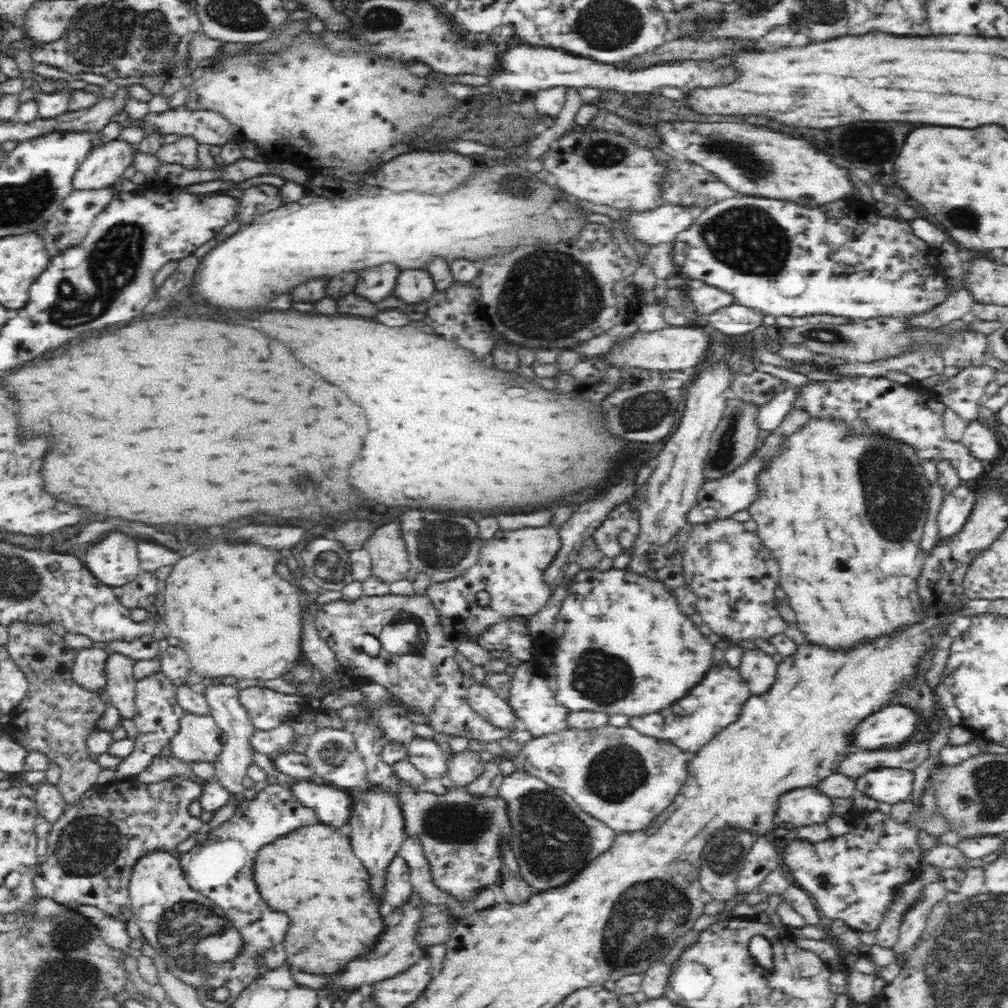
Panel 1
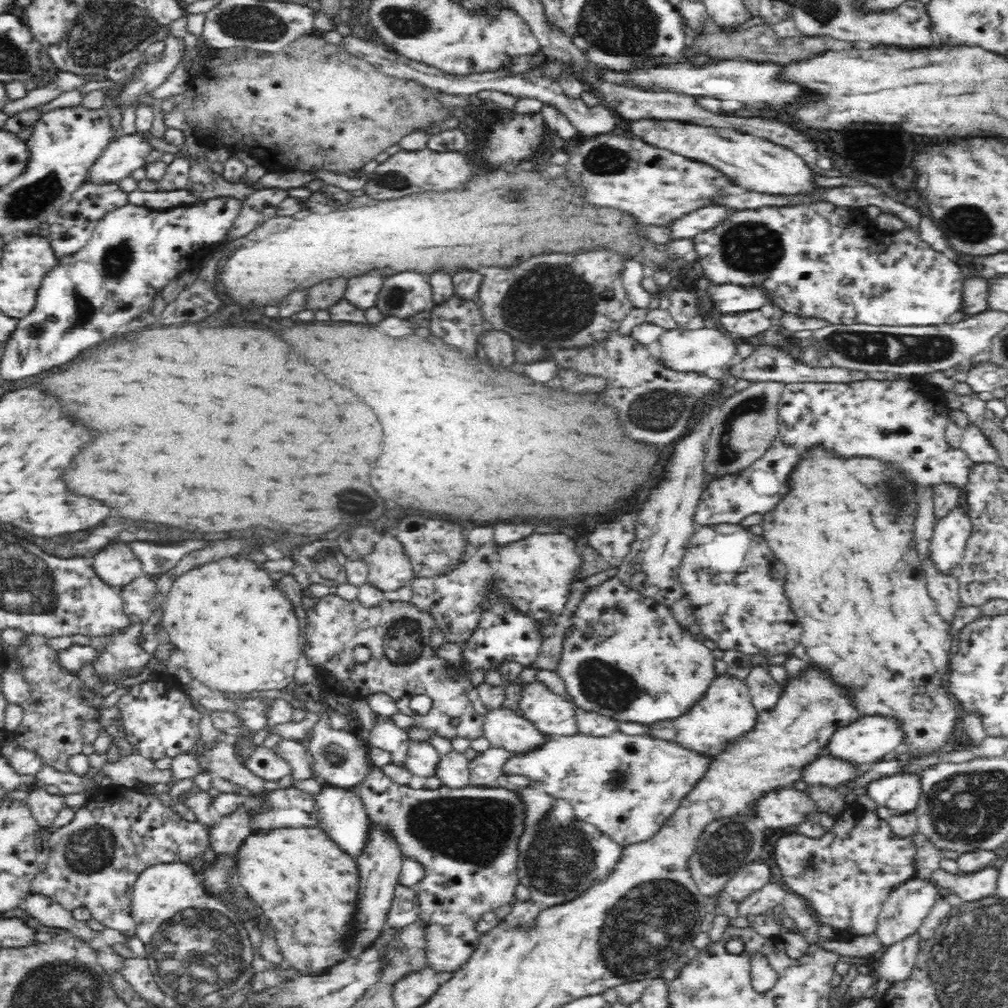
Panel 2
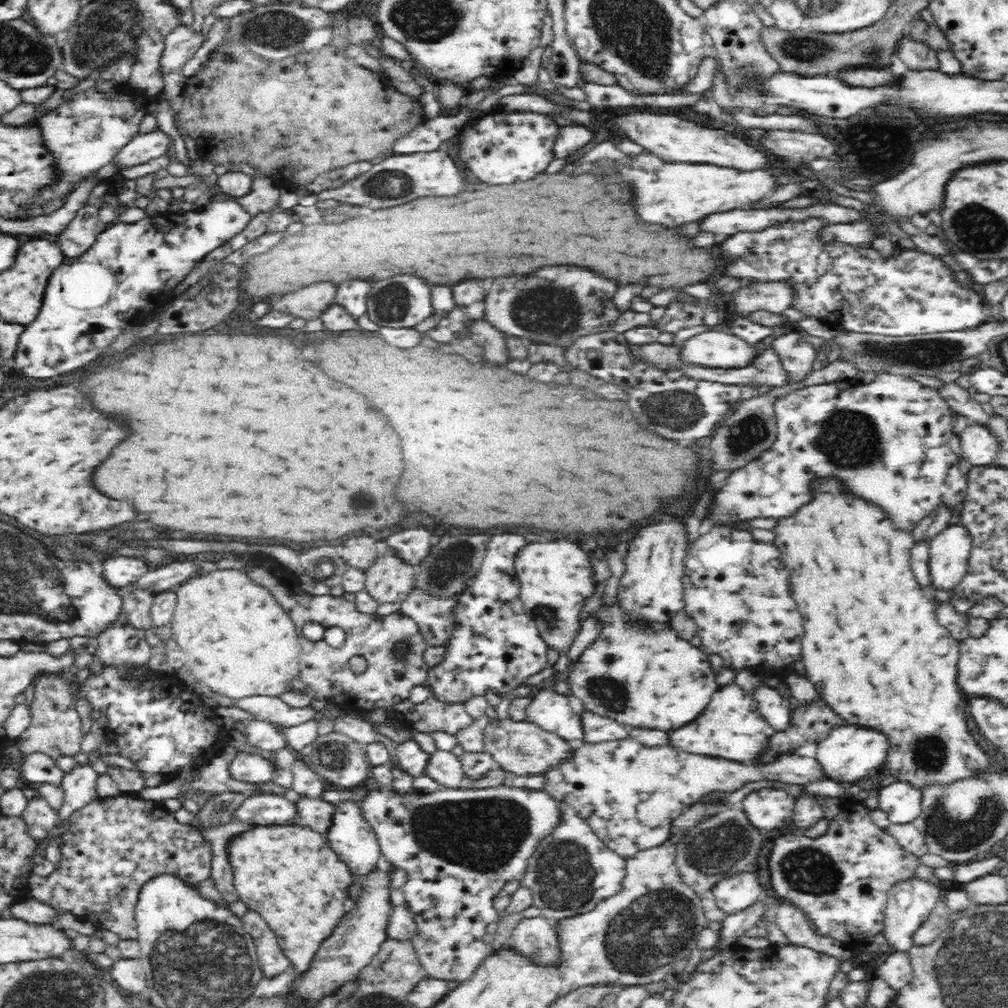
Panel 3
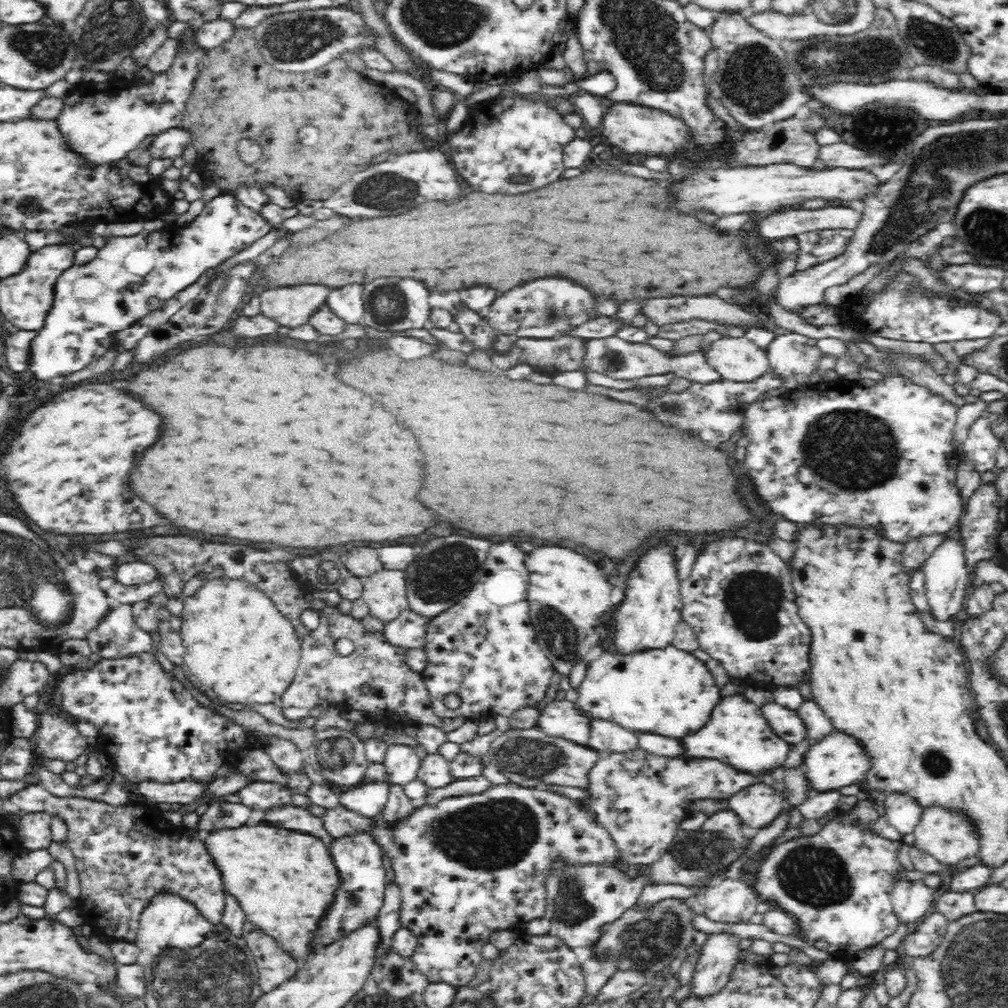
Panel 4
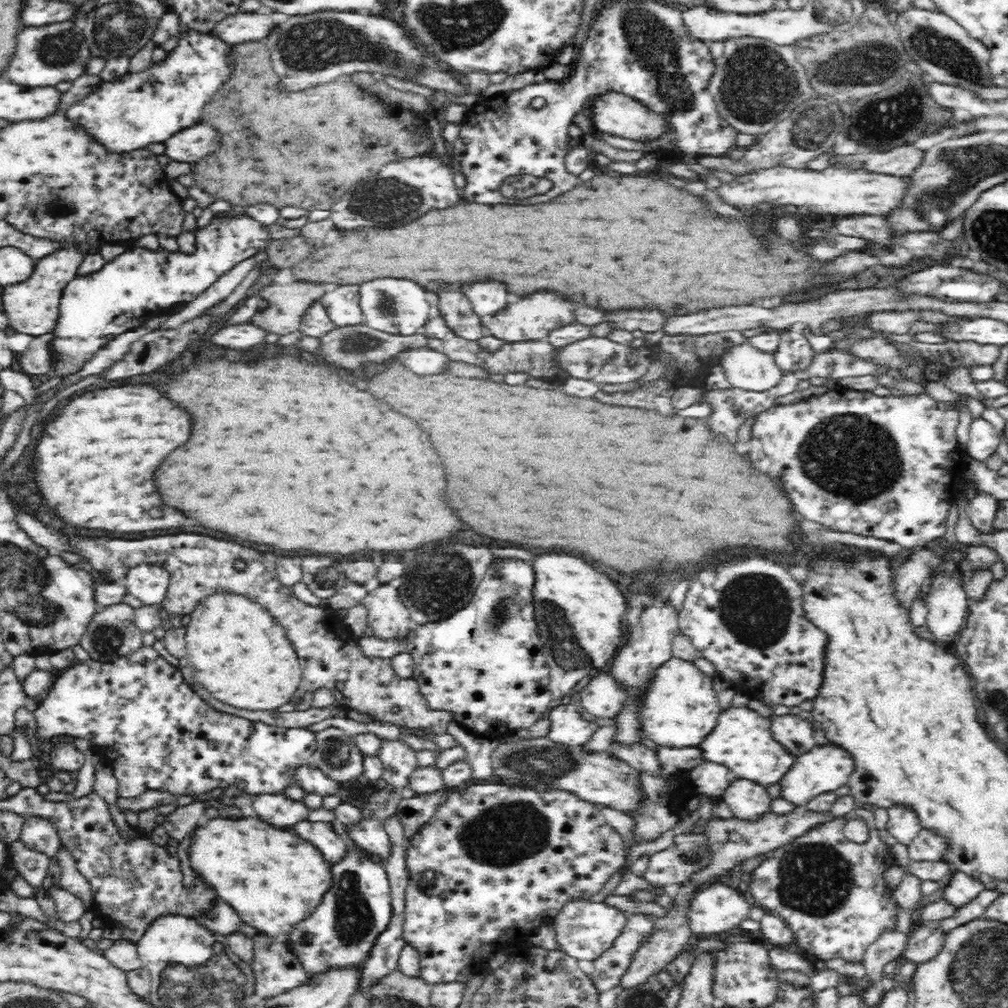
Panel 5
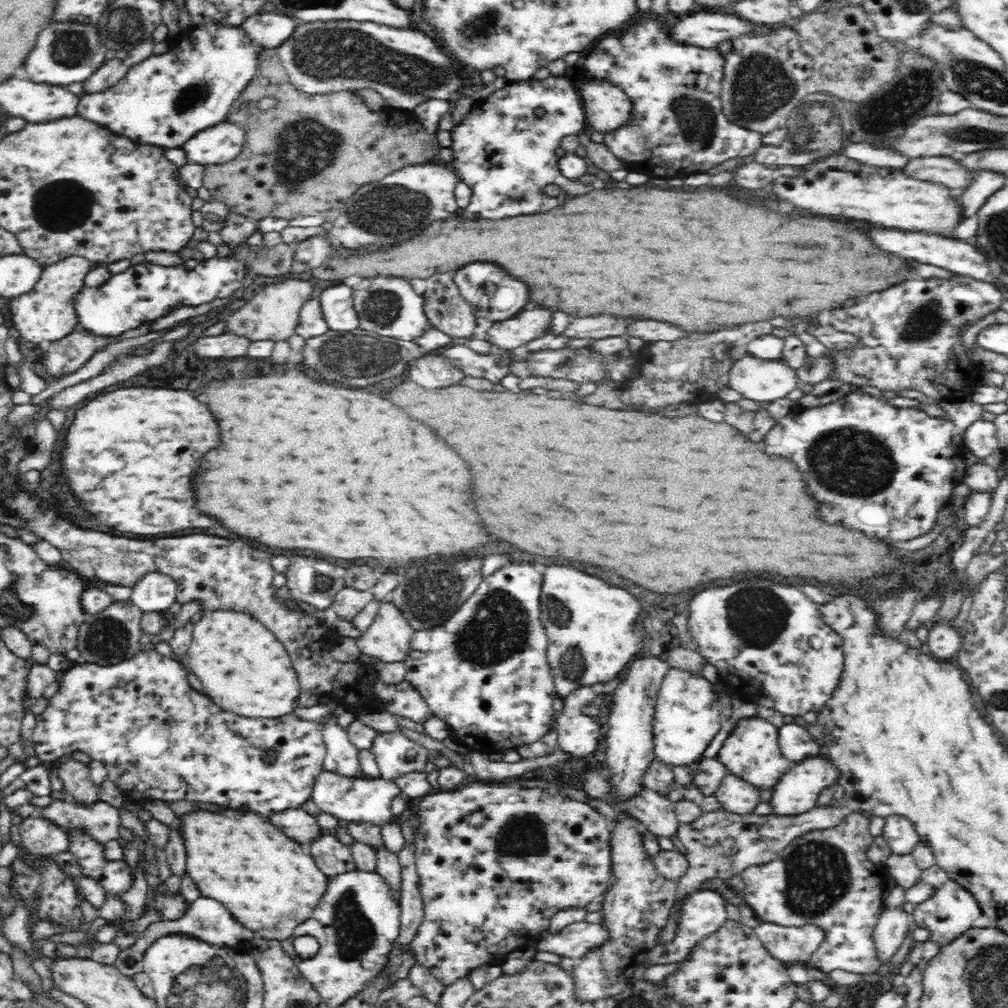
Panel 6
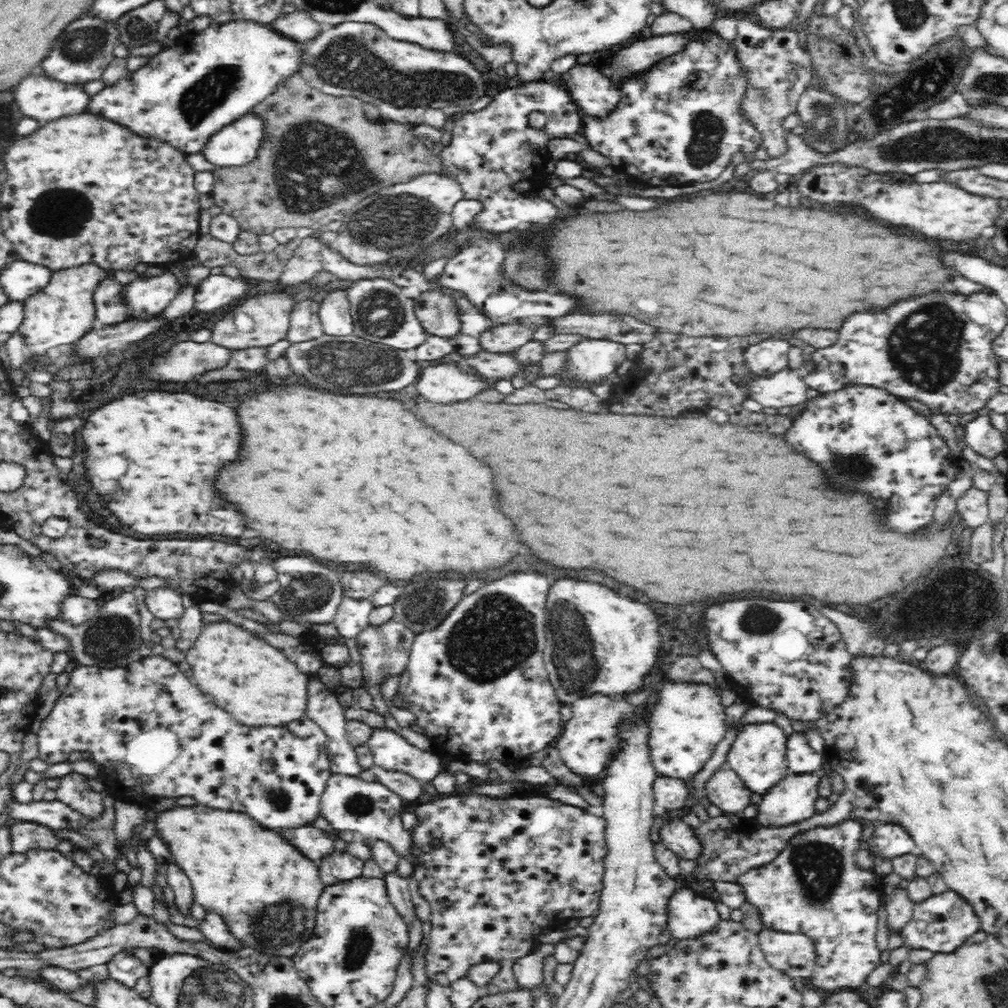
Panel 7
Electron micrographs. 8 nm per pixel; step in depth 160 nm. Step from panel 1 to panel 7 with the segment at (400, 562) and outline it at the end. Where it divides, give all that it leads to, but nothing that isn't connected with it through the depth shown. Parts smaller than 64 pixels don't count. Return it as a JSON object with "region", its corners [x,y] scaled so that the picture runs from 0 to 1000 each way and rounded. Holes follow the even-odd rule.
{"region":[[[391,612],[375,621],[366,619],[363,623],[360,623],[357,629],[351,633],[359,653],[358,663],[361,672],[359,681],[363,682],[365,679],[376,680],[381,675],[381,671],[385,671],[385,669],[391,669],[392,671],[399,669],[406,657],[411,631],[413,631],[413,628],[409,624]]]}

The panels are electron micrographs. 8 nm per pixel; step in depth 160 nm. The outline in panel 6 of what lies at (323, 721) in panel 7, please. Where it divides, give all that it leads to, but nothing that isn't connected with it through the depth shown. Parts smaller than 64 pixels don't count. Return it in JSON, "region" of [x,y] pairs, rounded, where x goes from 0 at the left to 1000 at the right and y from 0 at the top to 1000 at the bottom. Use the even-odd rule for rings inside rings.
{"region":[[[329,713],[319,720],[319,728],[322,738],[322,765],[345,772],[358,769],[356,744],[347,736],[344,723]]]}

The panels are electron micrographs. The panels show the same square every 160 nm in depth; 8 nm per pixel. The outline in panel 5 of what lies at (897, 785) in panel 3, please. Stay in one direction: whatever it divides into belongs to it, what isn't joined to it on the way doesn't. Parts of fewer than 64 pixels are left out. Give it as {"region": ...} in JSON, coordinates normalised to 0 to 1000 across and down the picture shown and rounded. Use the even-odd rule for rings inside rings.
{"region":[[[888,798],[880,802],[882,813],[878,821],[893,835],[901,839],[914,822],[913,811],[907,803]]]}

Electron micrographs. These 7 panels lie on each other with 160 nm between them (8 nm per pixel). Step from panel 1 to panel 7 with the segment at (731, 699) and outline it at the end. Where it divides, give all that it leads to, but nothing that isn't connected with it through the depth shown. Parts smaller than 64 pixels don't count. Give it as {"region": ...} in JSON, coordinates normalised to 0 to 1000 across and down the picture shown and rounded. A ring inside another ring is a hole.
{"region":[[[767,714],[738,719],[738,724],[734,724],[734,728],[730,730],[730,734],[722,744],[719,761],[728,765],[747,787],[756,790],[762,788],[762,784],[784,769],[779,751],[780,733],[781,730],[776,722],[772,721]]]}

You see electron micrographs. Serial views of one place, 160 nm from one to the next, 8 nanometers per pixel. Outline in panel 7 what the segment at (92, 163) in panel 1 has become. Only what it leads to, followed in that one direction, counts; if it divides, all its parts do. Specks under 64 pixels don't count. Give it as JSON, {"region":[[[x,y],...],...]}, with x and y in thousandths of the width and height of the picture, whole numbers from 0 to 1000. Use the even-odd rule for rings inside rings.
{"region":[[[248,111],[209,133],[197,152],[216,166],[245,164],[255,155],[261,118]]]}

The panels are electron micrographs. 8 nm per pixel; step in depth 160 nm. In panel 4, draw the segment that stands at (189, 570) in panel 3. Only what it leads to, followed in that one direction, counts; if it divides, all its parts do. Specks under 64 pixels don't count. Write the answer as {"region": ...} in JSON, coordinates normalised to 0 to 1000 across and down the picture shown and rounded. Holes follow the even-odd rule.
{"region":[[[157,568],[147,577],[125,581],[119,577],[114,577],[105,585],[108,592],[115,593],[119,599],[131,600],[137,596],[146,596],[147,593],[155,591],[157,587],[162,586],[165,579],[165,570]]]}

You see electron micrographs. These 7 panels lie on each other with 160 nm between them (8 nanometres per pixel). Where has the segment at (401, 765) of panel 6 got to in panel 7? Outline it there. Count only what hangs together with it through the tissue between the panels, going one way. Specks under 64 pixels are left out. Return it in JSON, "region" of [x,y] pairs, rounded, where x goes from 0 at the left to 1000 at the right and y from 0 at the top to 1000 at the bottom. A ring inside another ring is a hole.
{"region":[[[383,721],[370,722],[364,739],[371,749],[371,759],[408,769],[420,778],[440,764],[434,746],[417,744]]]}

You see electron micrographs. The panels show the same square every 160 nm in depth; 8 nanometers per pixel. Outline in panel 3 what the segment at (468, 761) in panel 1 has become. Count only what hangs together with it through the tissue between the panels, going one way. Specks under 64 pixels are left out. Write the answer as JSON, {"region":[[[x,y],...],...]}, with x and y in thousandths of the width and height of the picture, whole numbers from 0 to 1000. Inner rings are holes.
{"region":[[[433,744],[425,754],[423,770],[429,772],[438,782],[461,782],[467,774],[460,767],[456,751],[447,745]]]}

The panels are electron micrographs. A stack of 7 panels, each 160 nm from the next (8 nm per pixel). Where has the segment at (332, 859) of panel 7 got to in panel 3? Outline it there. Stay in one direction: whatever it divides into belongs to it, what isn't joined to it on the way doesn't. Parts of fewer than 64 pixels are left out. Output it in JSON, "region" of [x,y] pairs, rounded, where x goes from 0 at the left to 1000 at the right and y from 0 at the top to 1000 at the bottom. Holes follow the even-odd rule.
{"region":[[[254,787],[243,792],[231,808],[232,812],[253,819],[291,817],[293,800],[280,789]]]}

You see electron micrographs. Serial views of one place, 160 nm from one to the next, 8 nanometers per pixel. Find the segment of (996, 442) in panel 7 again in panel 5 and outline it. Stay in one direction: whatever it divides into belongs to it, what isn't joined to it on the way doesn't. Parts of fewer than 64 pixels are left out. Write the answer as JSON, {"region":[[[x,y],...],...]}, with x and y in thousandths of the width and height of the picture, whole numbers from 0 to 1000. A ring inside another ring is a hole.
{"region":[[[974,414],[967,415],[963,419],[961,435],[957,444],[960,450],[970,458],[977,459],[992,440],[992,433],[988,425]]]}

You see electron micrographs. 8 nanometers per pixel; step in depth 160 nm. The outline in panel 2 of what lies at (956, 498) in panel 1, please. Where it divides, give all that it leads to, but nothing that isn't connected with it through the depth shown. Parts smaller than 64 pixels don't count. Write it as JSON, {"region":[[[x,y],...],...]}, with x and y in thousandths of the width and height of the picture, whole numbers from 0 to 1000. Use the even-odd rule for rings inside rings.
{"region":[[[951,500],[944,506],[941,506],[937,512],[929,515],[927,528],[922,540],[922,550],[923,553],[925,553],[931,566],[938,570],[944,569],[944,565],[946,565],[953,557],[957,540],[959,539],[964,525],[964,517],[962,516],[960,507],[958,508],[958,506],[956,506],[956,504],[954,504]]]}

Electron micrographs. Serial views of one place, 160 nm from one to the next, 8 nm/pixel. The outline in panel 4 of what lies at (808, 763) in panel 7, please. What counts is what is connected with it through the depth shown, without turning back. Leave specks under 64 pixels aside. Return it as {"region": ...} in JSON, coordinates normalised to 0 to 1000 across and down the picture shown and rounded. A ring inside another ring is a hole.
{"region":[[[767,694],[755,701],[755,708],[760,712],[768,726],[782,738],[794,736],[800,732],[800,722],[792,708],[784,702],[778,702]]]}

